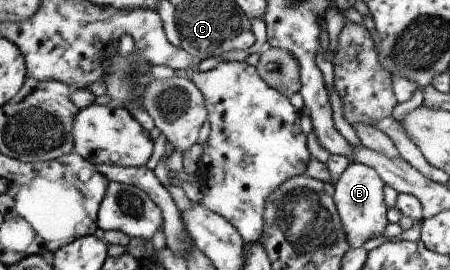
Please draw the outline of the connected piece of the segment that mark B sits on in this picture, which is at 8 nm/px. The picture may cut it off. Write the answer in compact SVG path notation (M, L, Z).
M352 162L340 174L340 177L333 183L333 204L336 206L340 218L342 235L350 249L360 248L362 243L384 236L386 220L386 205L382 200L383 181L380 176L367 165Z

